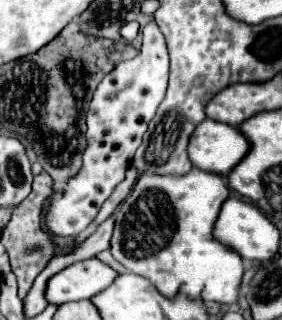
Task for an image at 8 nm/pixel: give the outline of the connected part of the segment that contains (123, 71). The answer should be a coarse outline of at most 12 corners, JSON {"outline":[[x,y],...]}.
{"outline":[[144,27],[134,59],[94,91],[82,169],[50,199],[52,237],[74,237],[124,179],[170,67]]}

